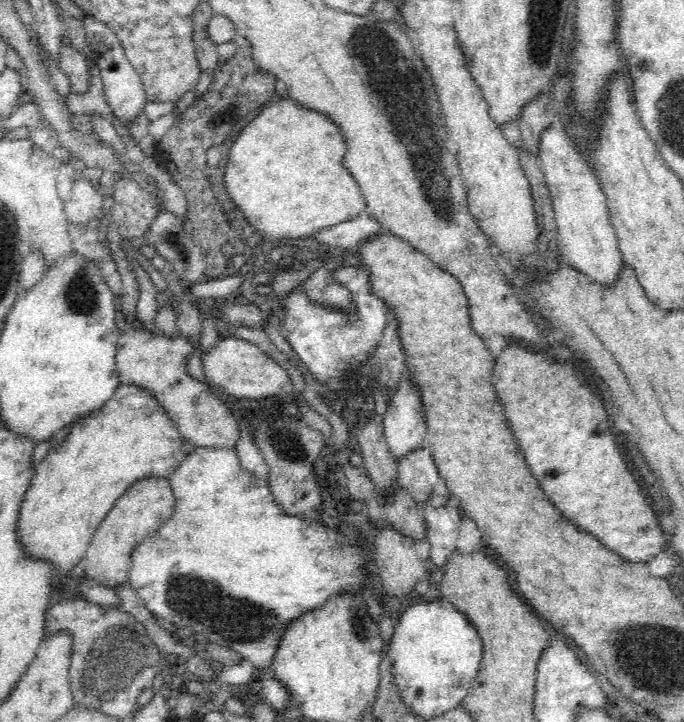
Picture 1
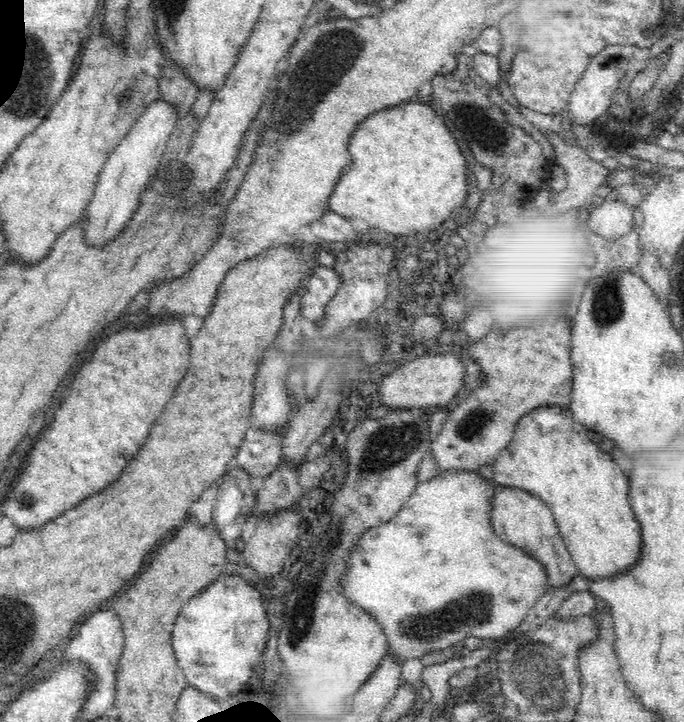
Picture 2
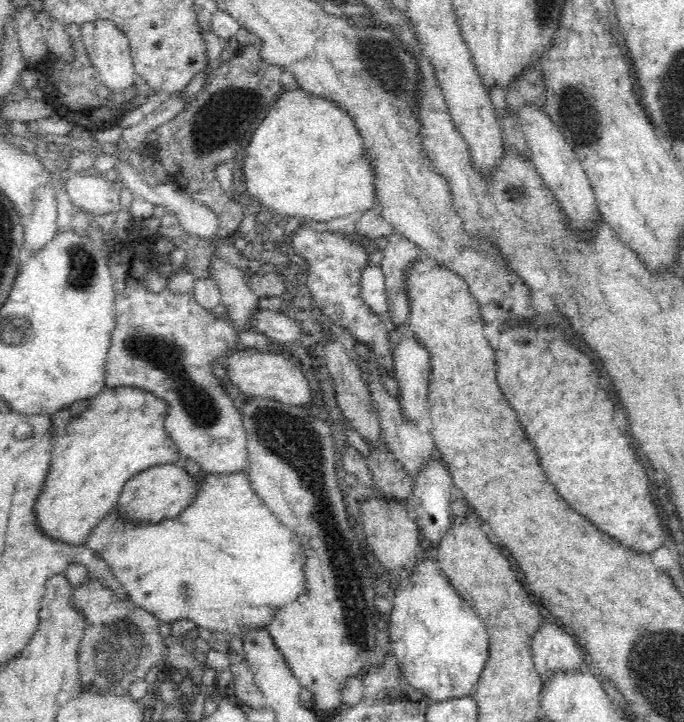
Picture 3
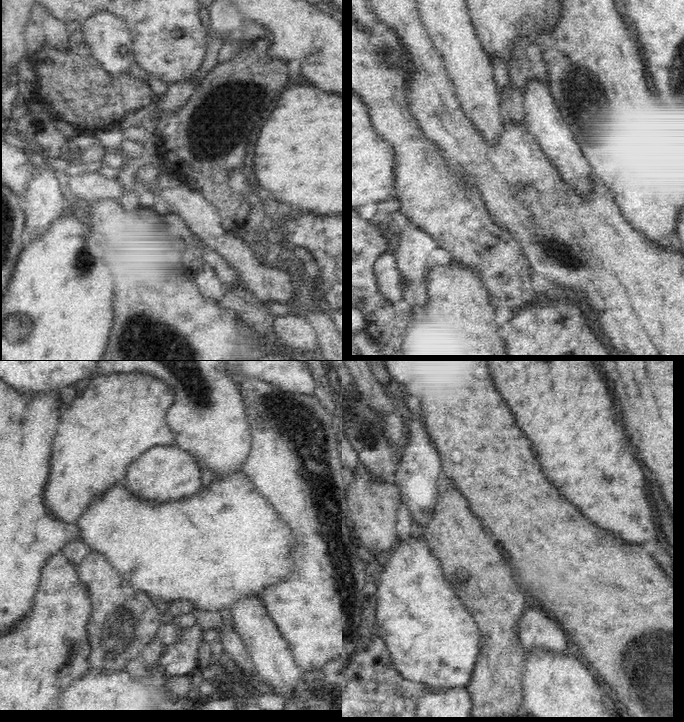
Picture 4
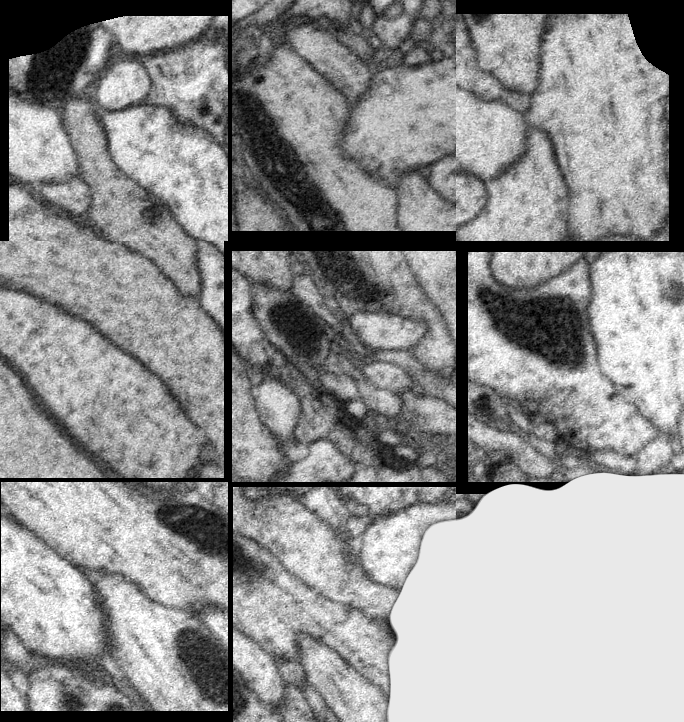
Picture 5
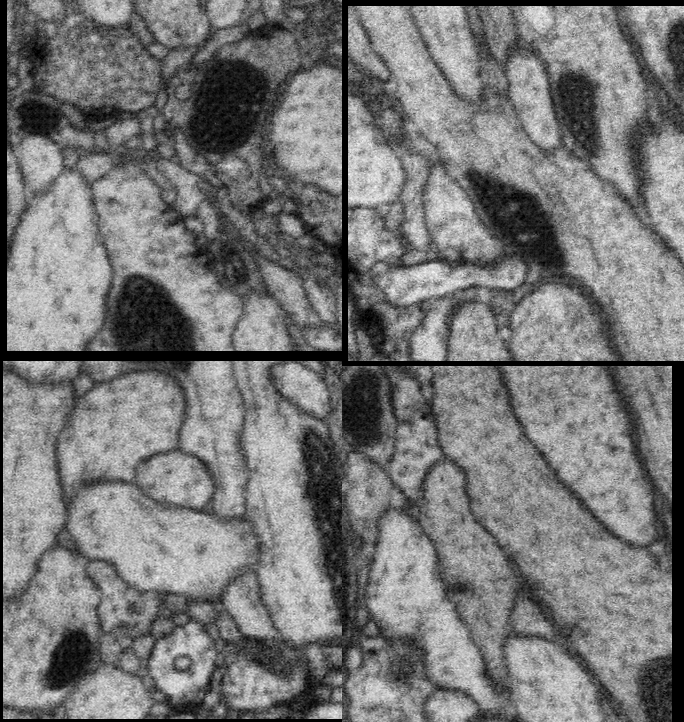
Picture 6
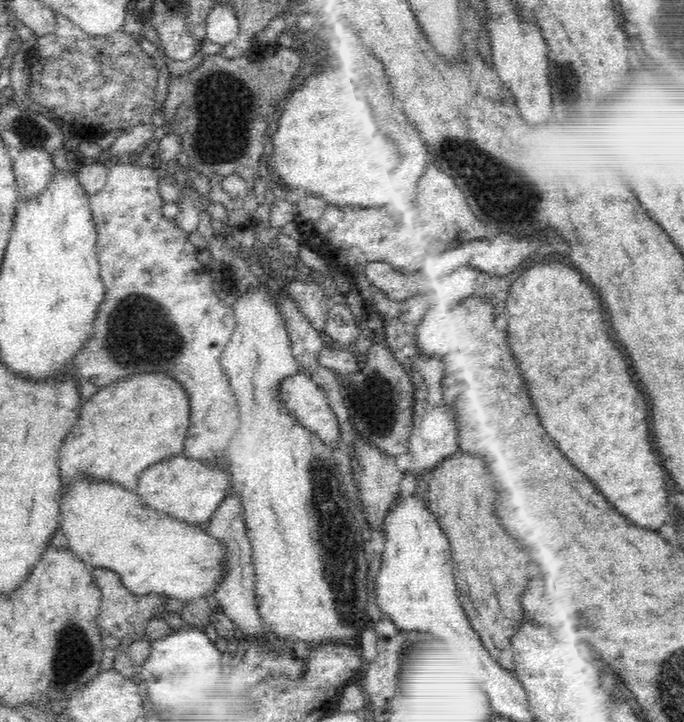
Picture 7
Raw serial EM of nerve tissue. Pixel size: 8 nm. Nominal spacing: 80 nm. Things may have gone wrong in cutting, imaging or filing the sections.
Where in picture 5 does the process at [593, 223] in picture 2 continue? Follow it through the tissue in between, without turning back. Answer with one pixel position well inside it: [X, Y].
[657, 453]

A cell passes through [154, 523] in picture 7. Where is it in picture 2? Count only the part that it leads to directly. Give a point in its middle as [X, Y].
[437, 574]

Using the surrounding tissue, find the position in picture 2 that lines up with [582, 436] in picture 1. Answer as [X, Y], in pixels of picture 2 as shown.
[95, 413]

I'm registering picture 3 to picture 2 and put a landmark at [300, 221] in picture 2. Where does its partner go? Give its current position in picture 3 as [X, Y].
[396, 225]

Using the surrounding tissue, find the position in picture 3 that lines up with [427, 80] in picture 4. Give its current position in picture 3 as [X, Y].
[418, 87]

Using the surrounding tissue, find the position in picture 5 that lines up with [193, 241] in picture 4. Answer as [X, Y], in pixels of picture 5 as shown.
[536, 433]

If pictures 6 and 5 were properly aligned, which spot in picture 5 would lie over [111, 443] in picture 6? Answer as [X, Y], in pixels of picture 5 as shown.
[517, 216]

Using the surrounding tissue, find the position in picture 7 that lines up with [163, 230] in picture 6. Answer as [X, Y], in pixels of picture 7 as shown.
[159, 247]

